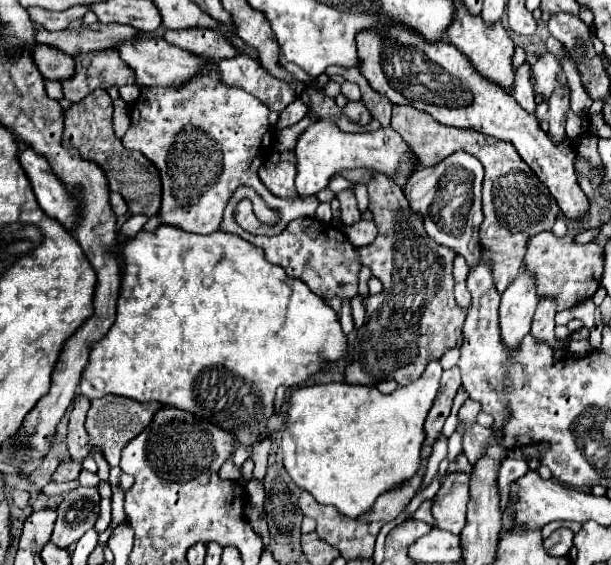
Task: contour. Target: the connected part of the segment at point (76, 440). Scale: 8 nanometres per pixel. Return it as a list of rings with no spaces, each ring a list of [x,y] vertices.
[[[83,395],[77,397],[75,407],[69,415],[69,431],[67,431],[67,447],[69,447],[71,459],[77,459],[77,463],[83,463],[83,459],[89,457],[93,451],[89,443],[89,435],[83,427],[87,411],[89,411],[89,399],[85,399]]]

